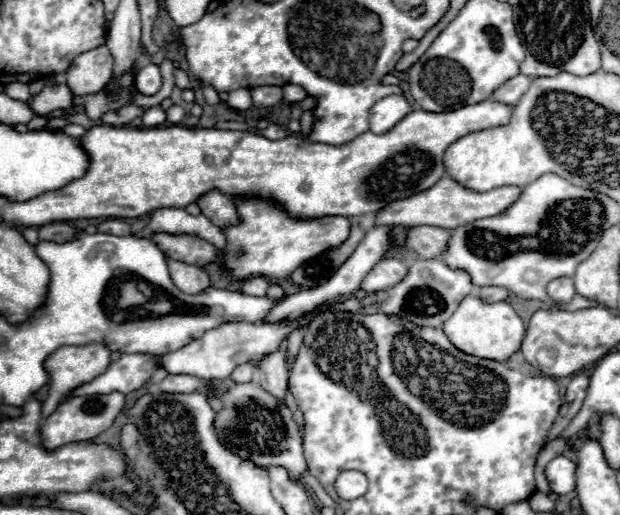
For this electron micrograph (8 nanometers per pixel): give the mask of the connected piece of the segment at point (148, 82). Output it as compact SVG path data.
M144 65L136 71L136 89L144 95L154 95L162 87L162 75L158 65Z

